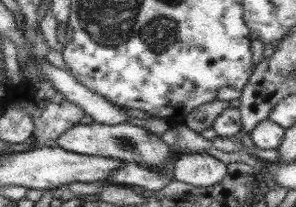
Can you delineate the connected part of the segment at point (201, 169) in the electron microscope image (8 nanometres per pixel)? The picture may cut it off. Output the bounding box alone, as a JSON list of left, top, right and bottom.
[173,153,227,189]

